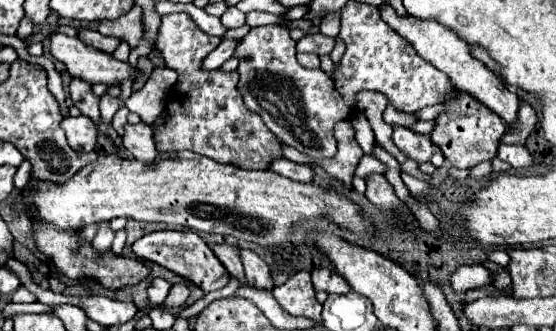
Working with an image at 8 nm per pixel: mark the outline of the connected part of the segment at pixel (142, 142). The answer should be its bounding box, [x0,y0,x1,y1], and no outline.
[122,123,158,163]

